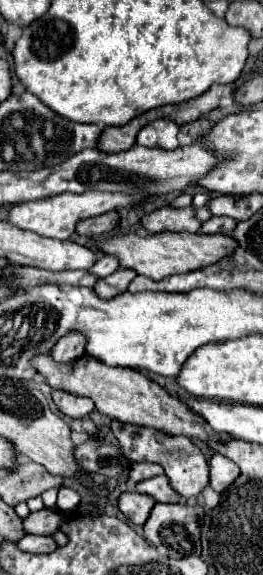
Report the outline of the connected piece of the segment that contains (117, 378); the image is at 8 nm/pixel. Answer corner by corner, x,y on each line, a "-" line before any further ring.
36,356
32,360
34,368
48,380
48,384
56,390
66,390
76,396
88,396
94,400
94,406
100,414
106,414
110,418
118,418
122,422
130,422
136,426
150,426
160,432
166,432
170,436
186,436
196,438
202,442
230,442
232,434
214,432
212,426
198,416
196,412
190,412
188,406
184,406
182,400
166,394
162,386
148,380
142,372
130,370
130,368
116,368
106,366
96,358
82,356
80,360
72,364
56,364
50,356

